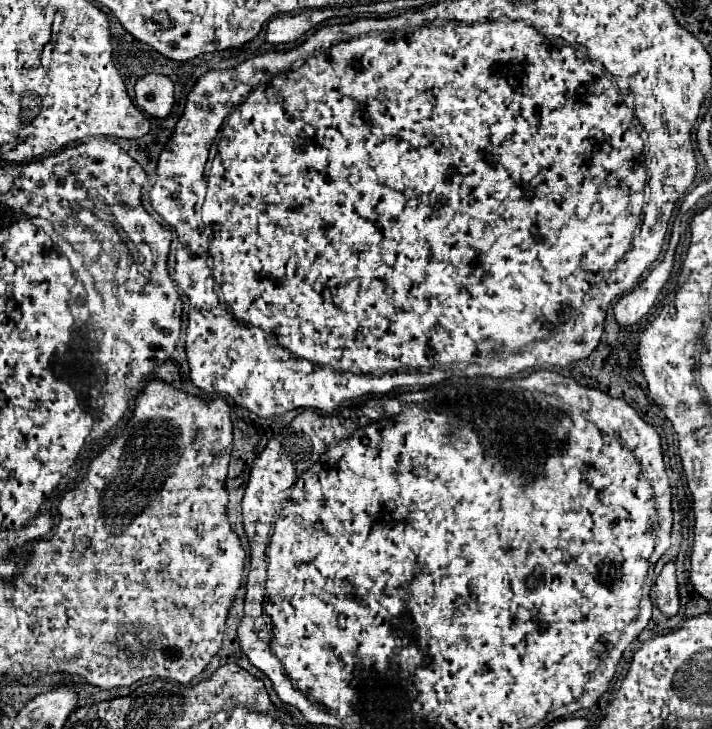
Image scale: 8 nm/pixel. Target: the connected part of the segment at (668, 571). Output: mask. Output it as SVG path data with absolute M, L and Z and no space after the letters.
M667 562L663 572L659 574L655 586L651 588L651 600L665 616L675 616L679 610L677 596L677 580L675 580L675 564Z

